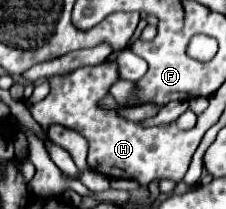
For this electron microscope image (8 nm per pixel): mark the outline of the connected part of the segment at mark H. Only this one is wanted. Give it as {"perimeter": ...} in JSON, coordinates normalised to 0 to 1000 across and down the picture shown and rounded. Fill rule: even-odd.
{"perimeter":[[[451,297],[425,316],[363,316],[301,354],[230,364],[221,450],[142,507],[142,565],[168,574],[186,632],[212,670],[212,612],[230,593],[274,593],[345,622],[398,679],[389,794],[416,823],[469,833],[469,852],[566,852],[602,861],[628,890],[655,890],[673,861],[770,861],[805,871],[850,737],[867,727],[903,641],[876,641],[876,603],[850,622],[805,622],[779,584],[708,603],[637,603],[628,584],[584,584],[540,565],[513,526],[442,507],[442,478],[478,459],[478,431],[504,392],[531,383],[513,297]]]}

